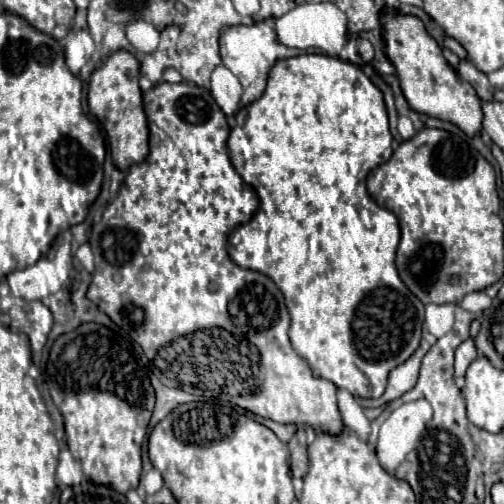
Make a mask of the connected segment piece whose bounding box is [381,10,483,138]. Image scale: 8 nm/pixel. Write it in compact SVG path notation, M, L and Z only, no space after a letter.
M387 10L381 16L381 22L383 22L383 40L387 58L397 68L397 76L409 106L419 114L427 114L455 124L471 138L479 134L483 128L483 110L481 110L483 102L477 96L475 88L463 82L457 76L455 68L449 66L449 62L441 54L439 44L427 34L423 22L415 16L403 16L393 10Z

